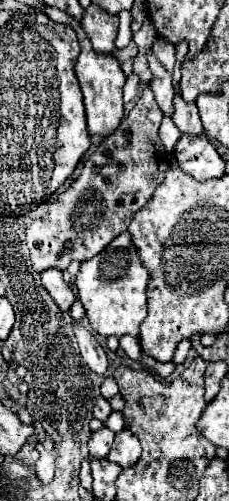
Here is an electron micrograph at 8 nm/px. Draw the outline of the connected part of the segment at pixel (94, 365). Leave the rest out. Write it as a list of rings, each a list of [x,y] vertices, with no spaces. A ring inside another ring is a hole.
[[[75,322],[73,328],[75,328],[77,340],[79,340],[79,350],[81,350],[83,362],[89,366],[89,370],[93,370],[95,374],[101,374],[103,376],[107,372],[107,366],[109,366],[107,356],[105,356],[105,350],[93,338],[93,334],[89,330],[85,330],[79,322]]]

